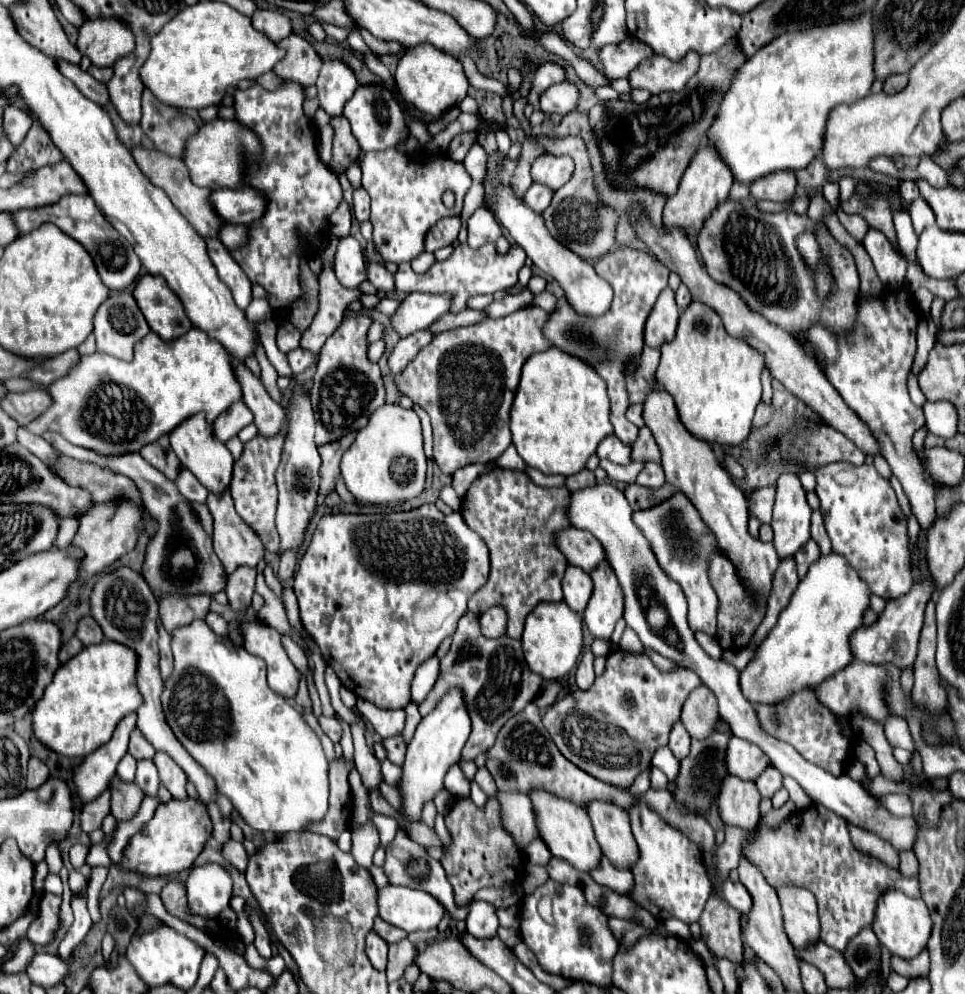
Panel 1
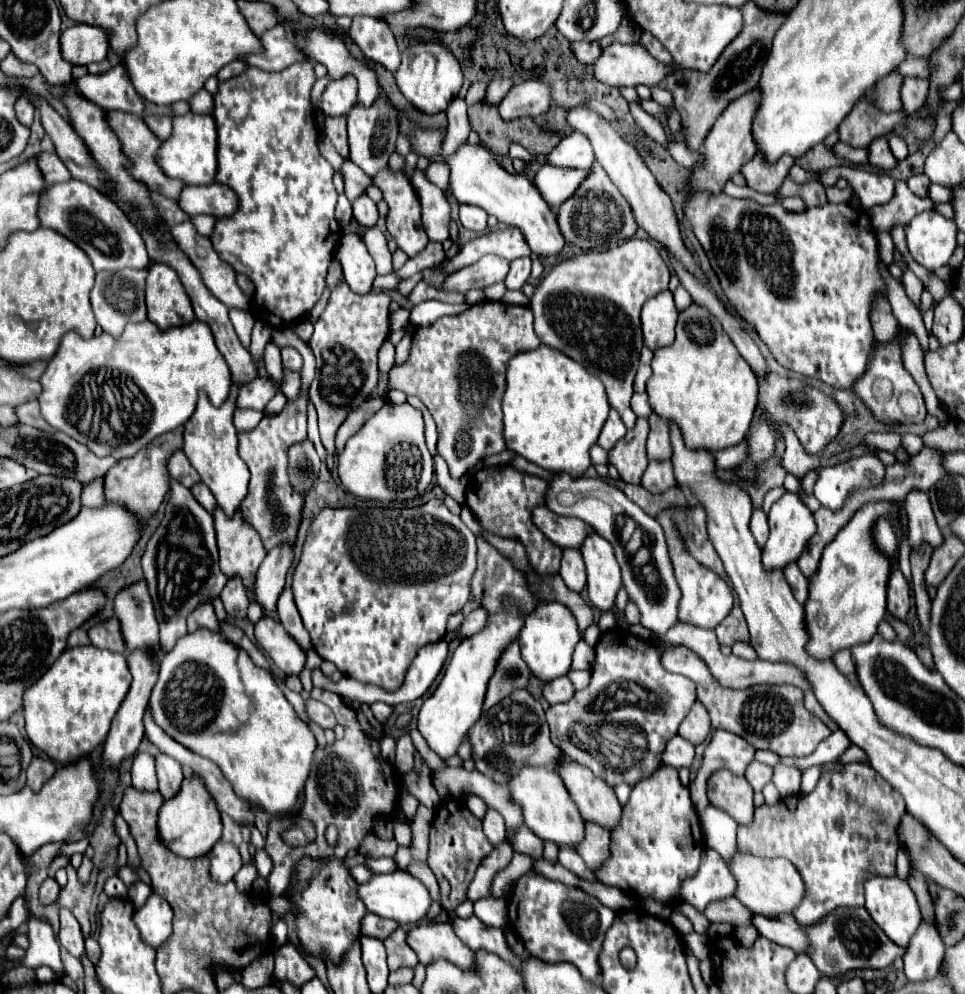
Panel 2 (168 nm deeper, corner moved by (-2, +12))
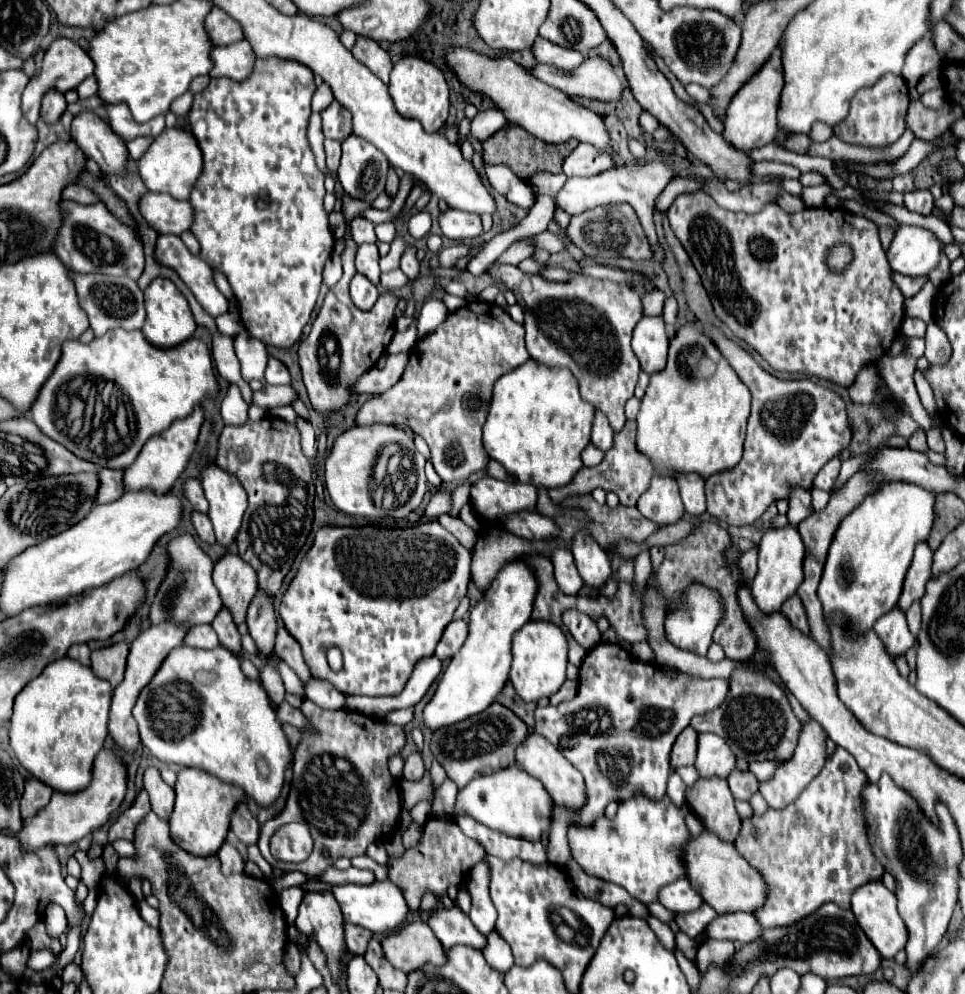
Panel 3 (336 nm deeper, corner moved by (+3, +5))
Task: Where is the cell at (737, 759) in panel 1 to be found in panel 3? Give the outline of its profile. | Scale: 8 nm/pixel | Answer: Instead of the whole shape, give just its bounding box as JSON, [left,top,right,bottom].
[695,733,737,779]

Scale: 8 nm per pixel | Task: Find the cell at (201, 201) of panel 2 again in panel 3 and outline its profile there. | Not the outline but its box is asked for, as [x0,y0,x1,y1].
[139,193,193,235]

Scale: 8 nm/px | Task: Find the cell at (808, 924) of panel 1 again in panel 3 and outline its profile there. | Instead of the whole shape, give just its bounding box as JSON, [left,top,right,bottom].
[685,831,769,915]

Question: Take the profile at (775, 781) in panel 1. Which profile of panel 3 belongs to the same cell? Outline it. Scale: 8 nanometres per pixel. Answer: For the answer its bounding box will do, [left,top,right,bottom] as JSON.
[727,769,759,801]

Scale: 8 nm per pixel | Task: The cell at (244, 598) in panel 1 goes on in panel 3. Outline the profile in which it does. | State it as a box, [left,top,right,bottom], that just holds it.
[213,607,241,653]

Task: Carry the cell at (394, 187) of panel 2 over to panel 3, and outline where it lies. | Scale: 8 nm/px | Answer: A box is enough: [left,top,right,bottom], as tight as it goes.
[401,245,419,281]

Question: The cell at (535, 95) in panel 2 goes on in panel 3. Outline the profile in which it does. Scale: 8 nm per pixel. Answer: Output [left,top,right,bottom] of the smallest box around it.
[471,107,507,141]

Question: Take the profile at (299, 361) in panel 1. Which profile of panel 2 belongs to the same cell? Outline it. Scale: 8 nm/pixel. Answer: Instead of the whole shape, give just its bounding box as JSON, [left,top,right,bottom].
[282,348,302,372]

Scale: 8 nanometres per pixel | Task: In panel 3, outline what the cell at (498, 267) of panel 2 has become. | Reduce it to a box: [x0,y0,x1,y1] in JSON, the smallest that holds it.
[485,263,647,431]

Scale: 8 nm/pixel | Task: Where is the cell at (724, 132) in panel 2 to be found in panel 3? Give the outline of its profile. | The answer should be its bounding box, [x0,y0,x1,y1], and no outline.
[723,49,783,153]

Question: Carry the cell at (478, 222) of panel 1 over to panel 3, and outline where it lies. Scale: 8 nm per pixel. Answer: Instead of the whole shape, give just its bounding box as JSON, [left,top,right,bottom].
[439,209,483,239]

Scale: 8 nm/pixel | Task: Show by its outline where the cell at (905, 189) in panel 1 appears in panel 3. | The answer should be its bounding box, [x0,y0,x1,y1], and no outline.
[905,189,933,215]

